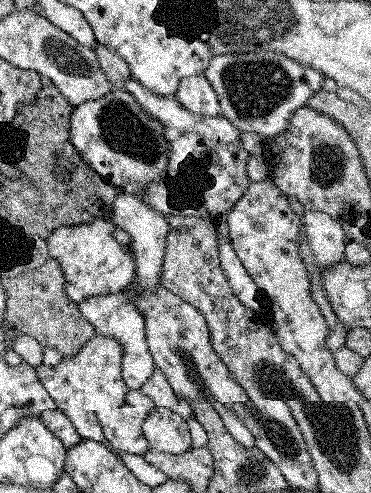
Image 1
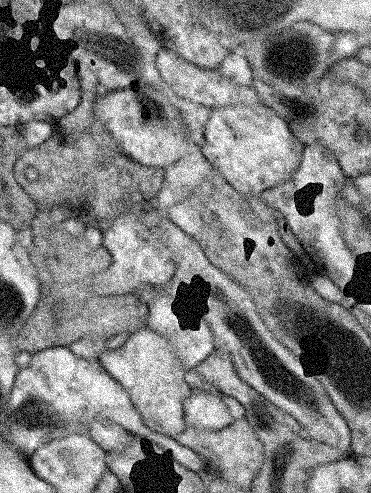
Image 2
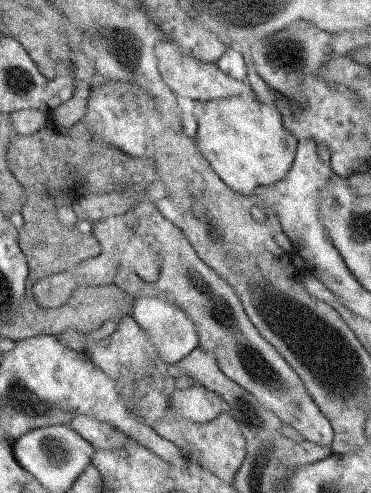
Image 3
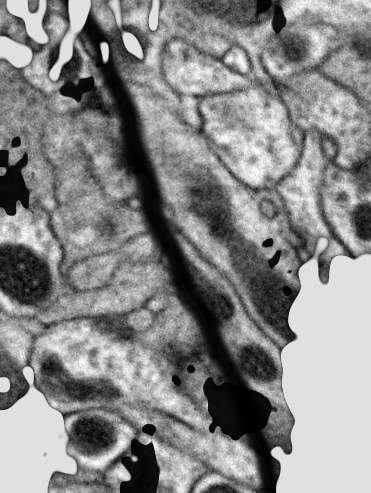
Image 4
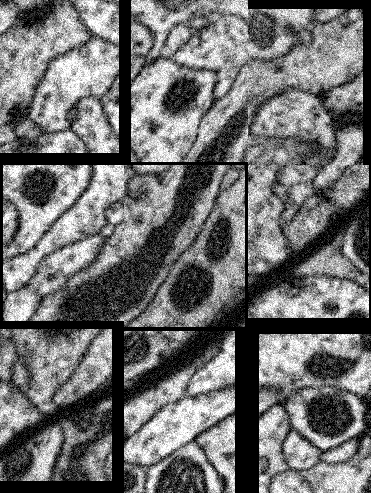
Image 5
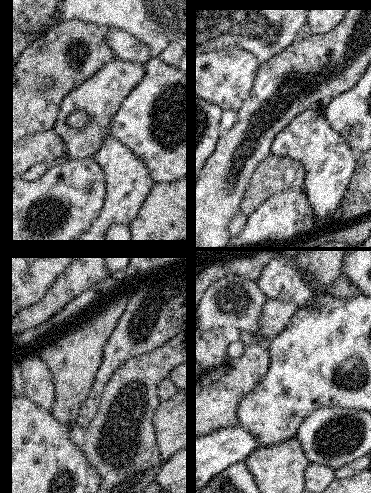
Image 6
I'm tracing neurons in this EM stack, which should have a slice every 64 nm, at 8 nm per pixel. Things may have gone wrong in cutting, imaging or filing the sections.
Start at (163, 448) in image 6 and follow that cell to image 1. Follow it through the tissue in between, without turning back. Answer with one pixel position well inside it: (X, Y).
(195, 467)

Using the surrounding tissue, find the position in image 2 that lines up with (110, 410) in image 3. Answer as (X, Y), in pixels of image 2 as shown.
(127, 419)

